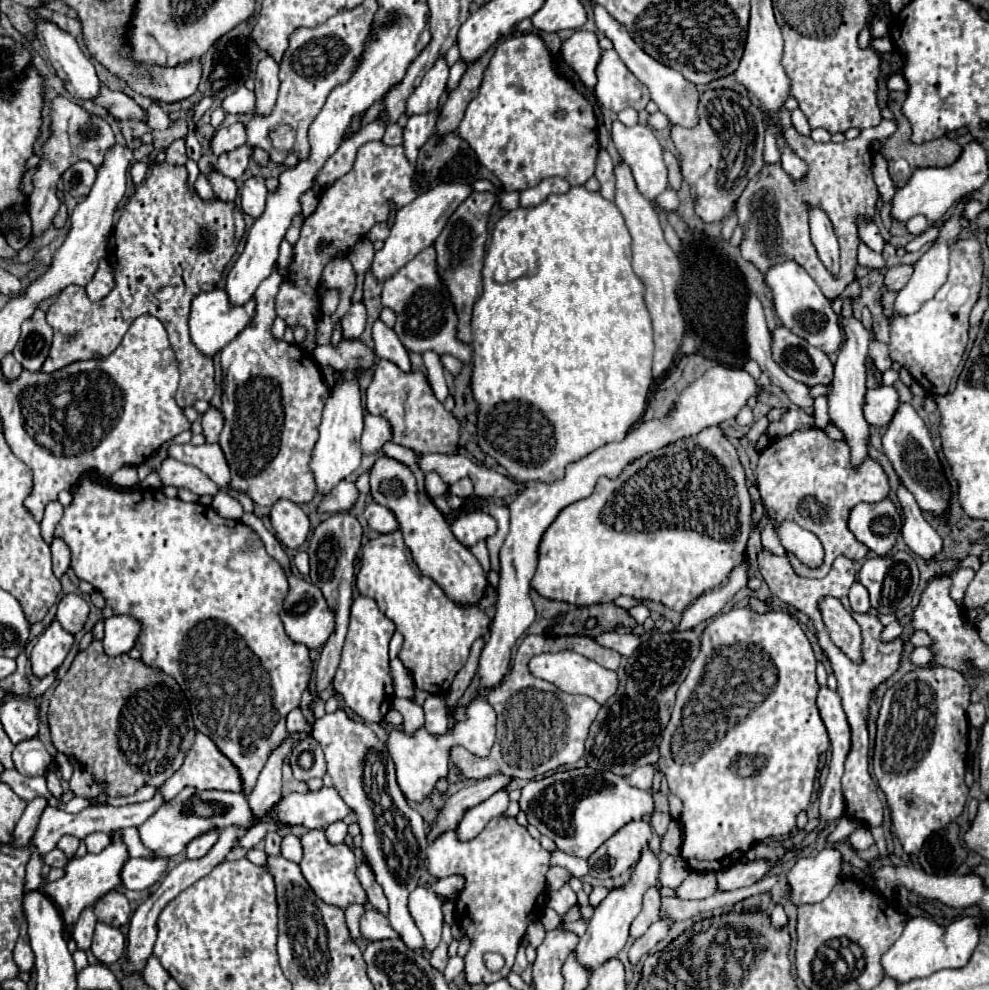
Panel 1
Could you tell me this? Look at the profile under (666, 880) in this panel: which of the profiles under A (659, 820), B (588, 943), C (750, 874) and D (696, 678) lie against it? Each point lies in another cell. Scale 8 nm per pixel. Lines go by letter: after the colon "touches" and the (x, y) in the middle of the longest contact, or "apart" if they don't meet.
A: apart
B: touches (659, 871)
C: apart
D: touches (685, 861)

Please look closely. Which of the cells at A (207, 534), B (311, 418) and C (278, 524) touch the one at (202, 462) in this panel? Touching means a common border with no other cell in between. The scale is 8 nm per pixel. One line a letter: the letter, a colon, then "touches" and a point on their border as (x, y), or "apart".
A: apart
B: touches (226, 462)
C: apart

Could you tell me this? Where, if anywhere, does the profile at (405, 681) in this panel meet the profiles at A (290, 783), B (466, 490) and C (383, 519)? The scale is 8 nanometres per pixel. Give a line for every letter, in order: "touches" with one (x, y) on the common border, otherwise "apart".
A: apart
B: apart
C: apart

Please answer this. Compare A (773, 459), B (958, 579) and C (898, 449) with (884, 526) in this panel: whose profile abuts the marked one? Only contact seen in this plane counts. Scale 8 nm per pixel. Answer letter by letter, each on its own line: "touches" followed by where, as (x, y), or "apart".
A: touches (848, 519)
B: apart
C: apart

